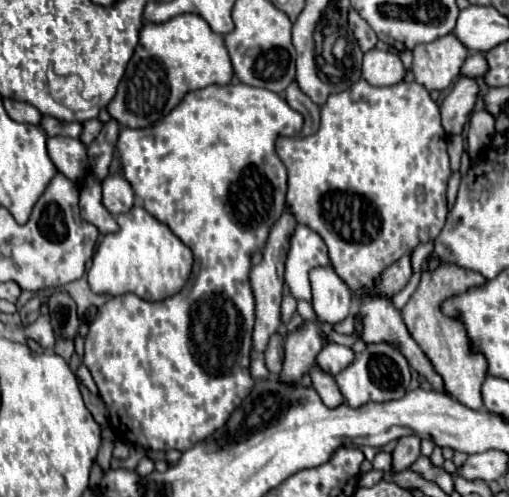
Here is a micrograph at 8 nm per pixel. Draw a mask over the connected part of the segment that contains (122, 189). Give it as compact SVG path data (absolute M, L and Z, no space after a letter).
M109 175L103 179L103 205L113 213L125 213L135 205L135 193L125 177Z

